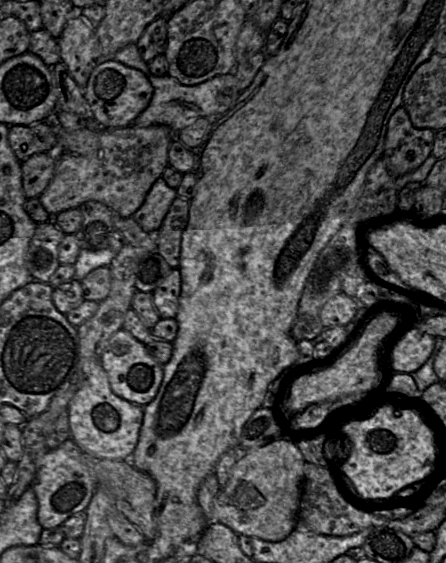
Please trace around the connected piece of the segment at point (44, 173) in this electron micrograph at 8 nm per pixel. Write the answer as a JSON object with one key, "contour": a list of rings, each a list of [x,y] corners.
{"contour":[[[37,153],[21,162],[22,187],[26,199],[38,198],[48,187],[56,166],[55,155]]]}

